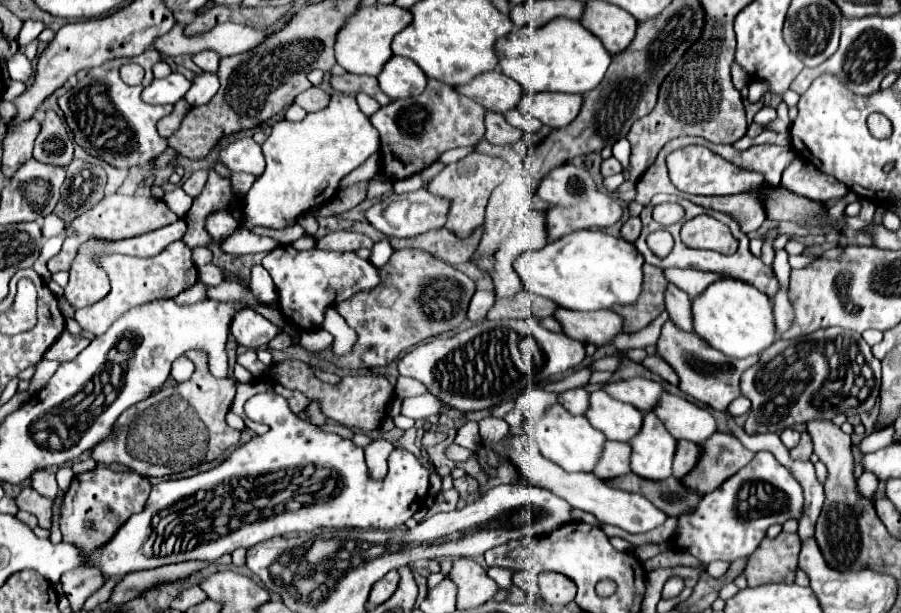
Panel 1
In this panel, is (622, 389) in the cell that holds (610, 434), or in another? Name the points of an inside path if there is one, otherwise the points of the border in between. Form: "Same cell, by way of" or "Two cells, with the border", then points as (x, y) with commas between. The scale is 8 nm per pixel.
Two cells, with the border (603, 389), (615, 400), (632, 404), (644, 413)

